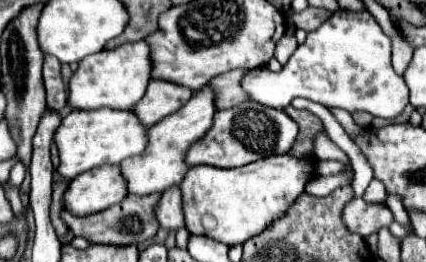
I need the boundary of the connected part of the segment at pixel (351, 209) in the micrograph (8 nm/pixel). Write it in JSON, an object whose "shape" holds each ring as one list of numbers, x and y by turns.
{"shape":[[363,198,351,200,343,208,343,224,349,232,363,238,377,234,381,228,387,228,393,222,393,214,385,204,367,204]]}

